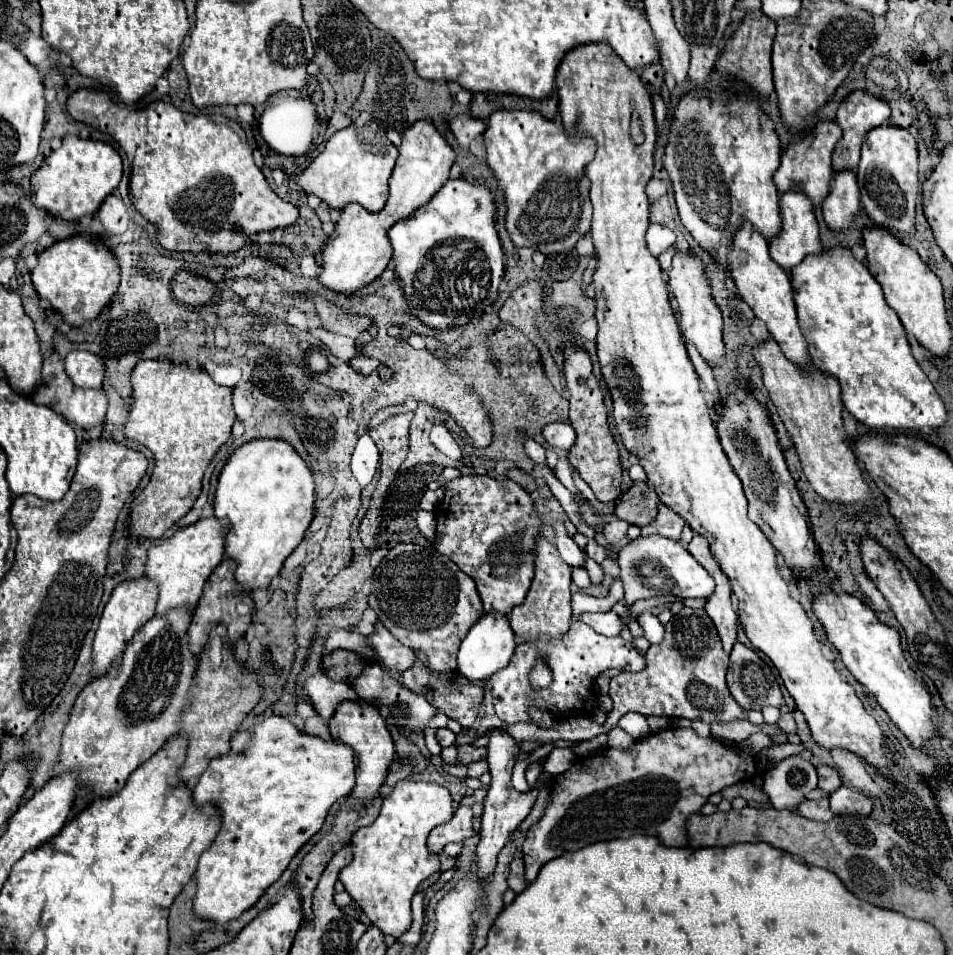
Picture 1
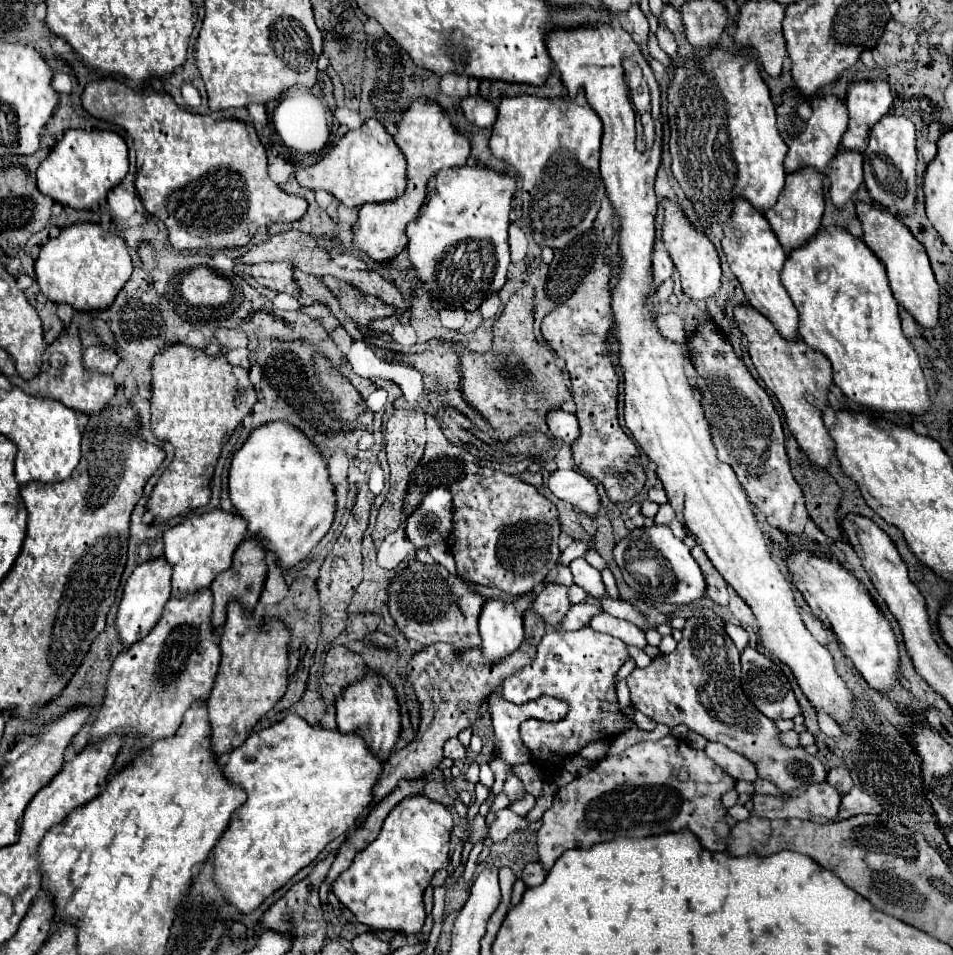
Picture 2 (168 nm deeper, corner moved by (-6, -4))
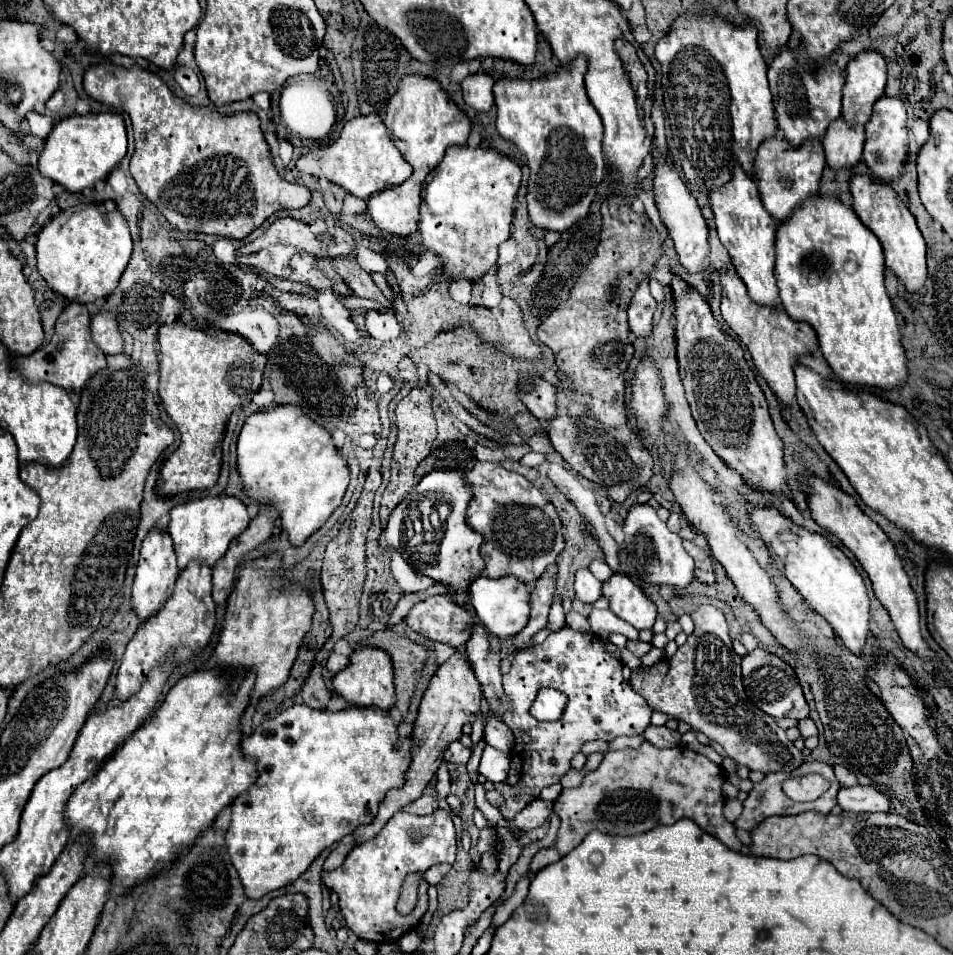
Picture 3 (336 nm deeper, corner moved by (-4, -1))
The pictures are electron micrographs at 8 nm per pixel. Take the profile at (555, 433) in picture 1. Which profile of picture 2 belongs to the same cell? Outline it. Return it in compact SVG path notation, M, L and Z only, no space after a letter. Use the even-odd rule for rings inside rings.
M555 407L547 413L547 427L555 437L563 439L565 443L573 443L579 437L577 417L573 413L559 409L559 407Z

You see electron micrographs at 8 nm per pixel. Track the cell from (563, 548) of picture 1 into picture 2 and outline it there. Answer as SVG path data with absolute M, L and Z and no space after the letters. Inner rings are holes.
M583 557L571 561L569 567L573 571L575 585L579 585L581 589L585 589L587 595L591 595L595 599L601 599L605 595L605 585L601 581L601 573L595 571Z

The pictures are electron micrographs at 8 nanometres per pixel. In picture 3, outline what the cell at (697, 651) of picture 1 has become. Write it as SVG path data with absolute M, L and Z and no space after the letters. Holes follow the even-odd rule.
M703 604L691 614L691 618L693 618L695 630L693 630L693 634L687 636L687 642L677 648L675 656L661 658L657 664L653 664L649 668L645 668L645 666L635 668L631 672L631 680L629 680L631 688L637 694L641 694L653 710L663 712L669 718L683 720L693 730L699 730L707 738L719 742L725 748L727 756L735 758L739 764L747 766L749 770L759 770L763 774L769 774L769 772L787 772L789 774L795 768L799 768L805 762L803 752L795 748L795 744L787 738L785 730L777 726L775 718L761 712L745 694L745 688L741 682L741 656L737 656L731 648L731 636L729 636L723 612L717 610L715 606Z

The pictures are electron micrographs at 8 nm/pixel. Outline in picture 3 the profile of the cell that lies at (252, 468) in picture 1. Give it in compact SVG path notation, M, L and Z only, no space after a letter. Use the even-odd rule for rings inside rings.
M275 406L271 410L255 412L245 420L237 440L237 470L243 480L243 492L279 514L281 530L287 532L291 546L305 544L305 540L327 522L333 510L341 504L349 484L347 464L333 446L331 436L297 406Z

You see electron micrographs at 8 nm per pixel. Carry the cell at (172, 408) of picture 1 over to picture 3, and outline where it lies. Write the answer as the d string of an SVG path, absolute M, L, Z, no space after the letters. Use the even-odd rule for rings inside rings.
M181 322L165 324L159 328L159 398L165 412L181 432L181 444L167 458L157 480L157 488L163 496L175 496L191 490L209 490L211 486L215 486L221 468L221 438L229 422L229 416L235 408L243 406L245 402L251 402L253 394L261 386L265 362L265 356L255 352L253 346L239 334L229 334L223 330L213 332L205 324L189 326Z

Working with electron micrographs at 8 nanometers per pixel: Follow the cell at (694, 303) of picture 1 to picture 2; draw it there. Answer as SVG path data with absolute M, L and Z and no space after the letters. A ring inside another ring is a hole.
M663 199L661 205L665 207L665 223L663 223L663 243L681 273L681 283L683 283L683 293L689 295L695 303L703 303L711 295L717 293L721 285L721 267L719 267L719 257L715 251L715 245L711 239L699 231L685 215L681 205L673 199Z

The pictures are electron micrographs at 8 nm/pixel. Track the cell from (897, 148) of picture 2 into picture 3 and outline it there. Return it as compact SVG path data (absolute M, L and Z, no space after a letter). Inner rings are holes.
M883 96L877 100L873 108L873 116L865 126L867 138L865 138L865 148L863 148L863 162L871 170L877 182L893 182L901 176L903 164L907 158L907 116L905 116L905 104L899 98L889 98Z

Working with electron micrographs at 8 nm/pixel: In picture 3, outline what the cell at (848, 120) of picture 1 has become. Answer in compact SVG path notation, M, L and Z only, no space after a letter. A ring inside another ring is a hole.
M861 52L847 64L843 88L843 120L849 126L865 126L873 104L885 94L887 70L879 52Z

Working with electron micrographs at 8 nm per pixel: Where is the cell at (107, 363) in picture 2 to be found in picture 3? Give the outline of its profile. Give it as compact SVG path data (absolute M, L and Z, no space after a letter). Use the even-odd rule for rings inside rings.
M99 312L91 320L91 336L93 342L103 350L105 356L123 352L123 338L117 330L117 322L109 312Z

